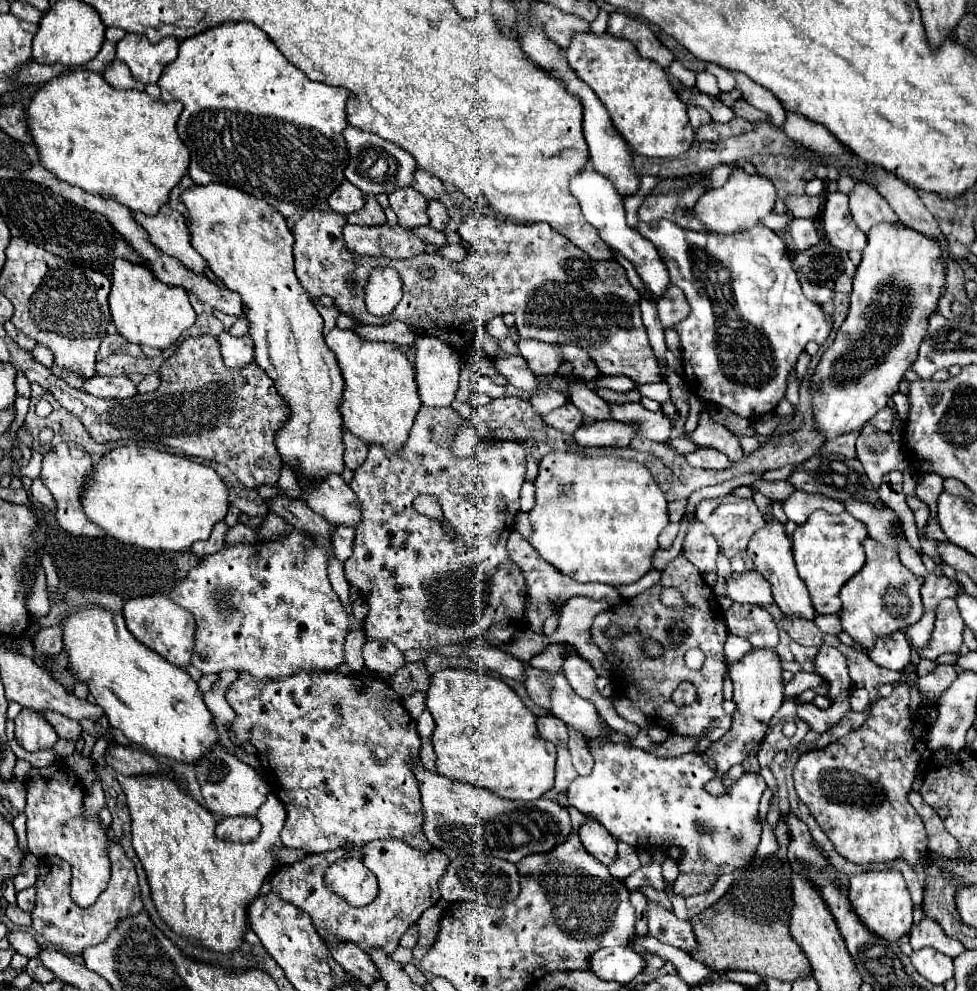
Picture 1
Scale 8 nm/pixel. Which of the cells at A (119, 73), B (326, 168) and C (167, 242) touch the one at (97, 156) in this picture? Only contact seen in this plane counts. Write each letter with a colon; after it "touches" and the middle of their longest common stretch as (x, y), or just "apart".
A: touches (119, 88)
B: touches (177, 130)
C: touches (148, 214)

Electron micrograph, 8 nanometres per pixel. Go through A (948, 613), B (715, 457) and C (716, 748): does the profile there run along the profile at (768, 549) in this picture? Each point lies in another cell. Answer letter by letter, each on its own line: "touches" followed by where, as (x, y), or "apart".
A: apart
B: apart
C: apart

